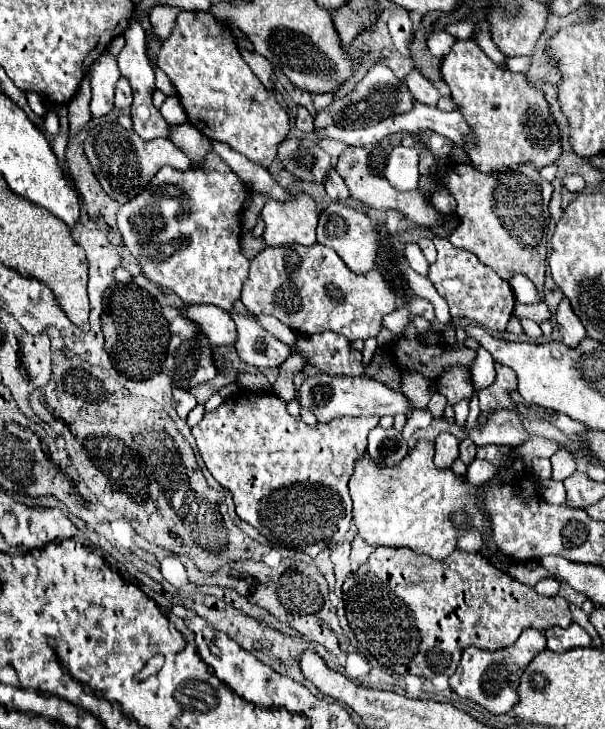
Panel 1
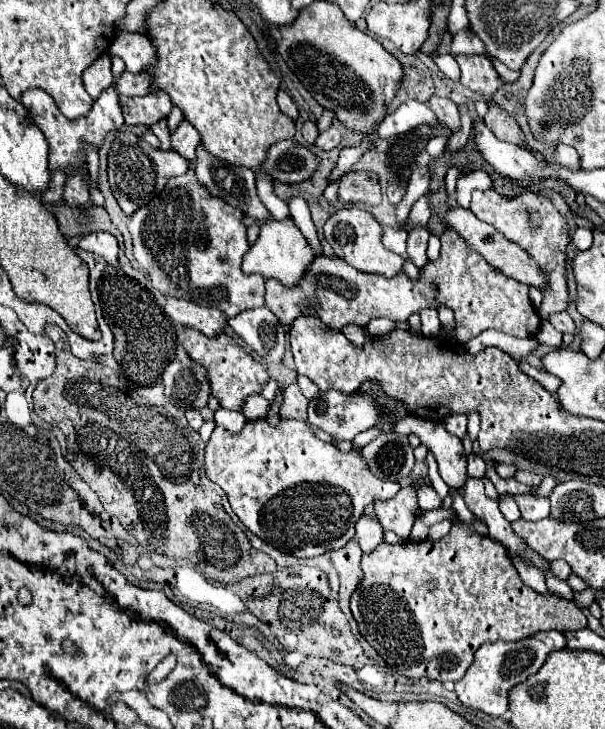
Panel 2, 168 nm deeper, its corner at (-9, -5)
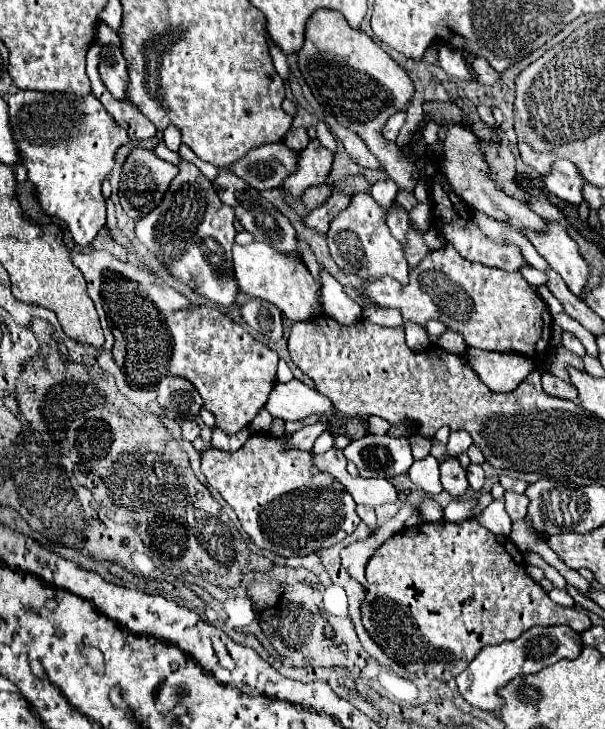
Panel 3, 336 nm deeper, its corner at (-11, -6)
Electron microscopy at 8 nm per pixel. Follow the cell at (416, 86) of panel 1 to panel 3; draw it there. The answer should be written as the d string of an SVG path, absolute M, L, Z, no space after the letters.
M463 123L449 125L447 137L443 141L443 161L439 161L439 167L441 167L441 173L447 179L447 183L453 187L453 191L463 201L467 201L467 205L487 213L489 217L495 217L495 219L501 219L501 221L509 221L517 229L523 229L523 227L531 227L535 231L543 231L545 229L545 221L537 213L533 213L519 199L513 199L513 197L505 195L495 185L495 181L491 181L489 165L483 159L483 153L479 149L479 139L475 137L475 133L467 125L463 125Z

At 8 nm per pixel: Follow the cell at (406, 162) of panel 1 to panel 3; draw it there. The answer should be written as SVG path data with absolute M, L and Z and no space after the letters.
M391 205L389 213L387 213L387 225L391 229L391 235L405 243L405 231L409 229L409 221L407 221L407 211L401 209L399 205Z

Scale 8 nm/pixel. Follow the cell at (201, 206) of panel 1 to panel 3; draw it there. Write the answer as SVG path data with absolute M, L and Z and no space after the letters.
M181 161L179 175L171 181L161 203L151 213L147 213L145 217L141 217L137 221L135 235L137 235L139 243L143 243L157 257L157 261L161 261L165 265L165 269L169 271L169 275L173 279L185 283L197 295L213 301L215 305L231 309L233 305L237 305L237 295L239 295L239 285L235 279L233 259L231 259L231 247L233 247L235 235L237 235L233 221L235 221L235 211L229 205L219 201L211 181L193 163Z

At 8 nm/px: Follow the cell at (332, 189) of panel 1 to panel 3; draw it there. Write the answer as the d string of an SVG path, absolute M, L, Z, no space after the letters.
M327 183L315 185L315 187L307 189L307 191L303 193L303 201L305 201L307 209L317 209L319 205L323 205L323 203L331 197L331 191L333 191L333 187L327 185Z

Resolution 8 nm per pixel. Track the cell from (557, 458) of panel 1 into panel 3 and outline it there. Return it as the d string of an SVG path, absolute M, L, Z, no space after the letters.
M505 491L505 507L507 507L507 513L513 521L523 519L527 515L527 505L529 505L529 501L525 501L523 495L513 493L513 491Z

